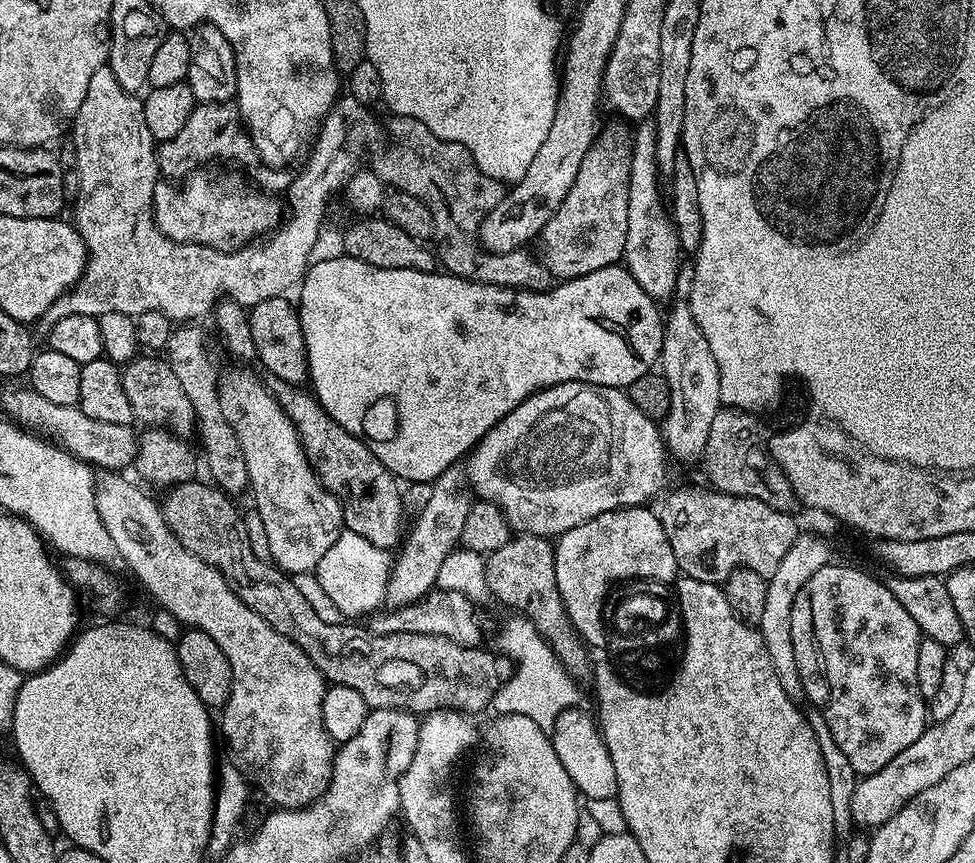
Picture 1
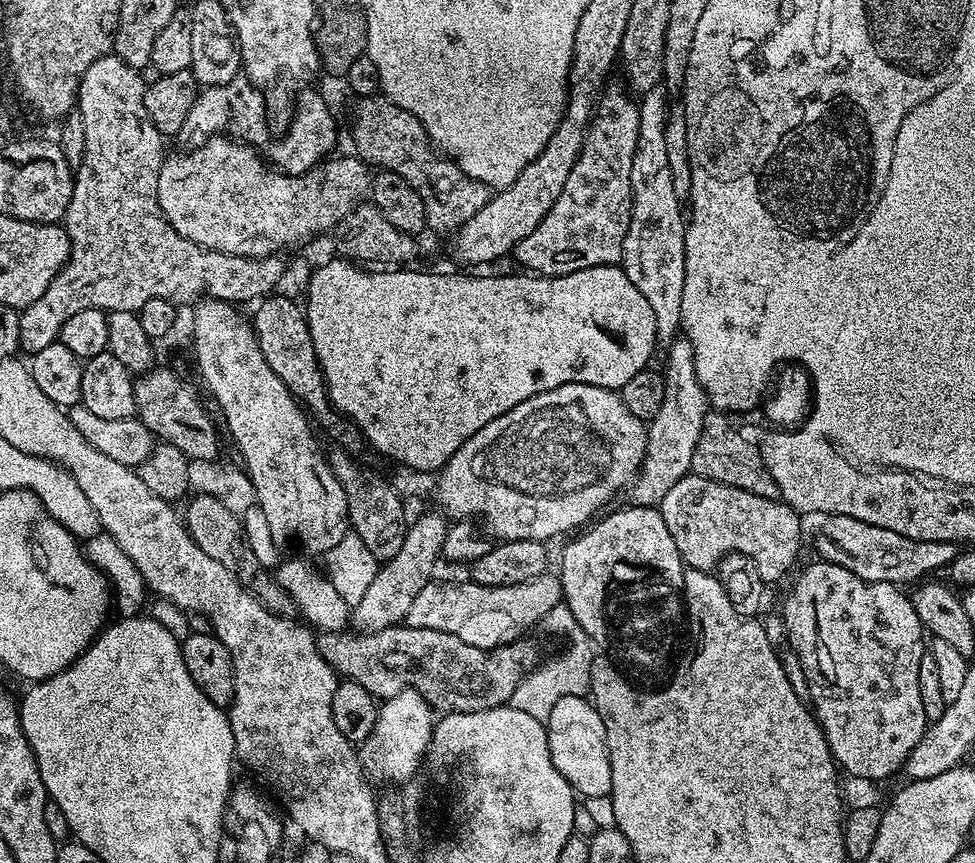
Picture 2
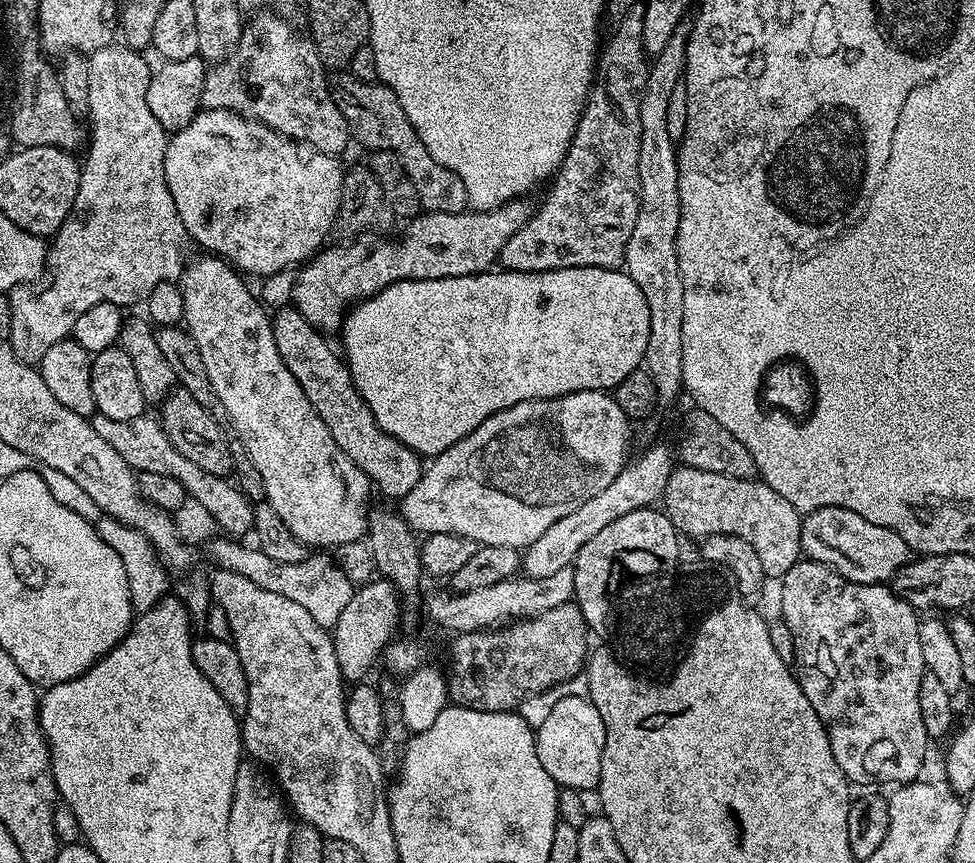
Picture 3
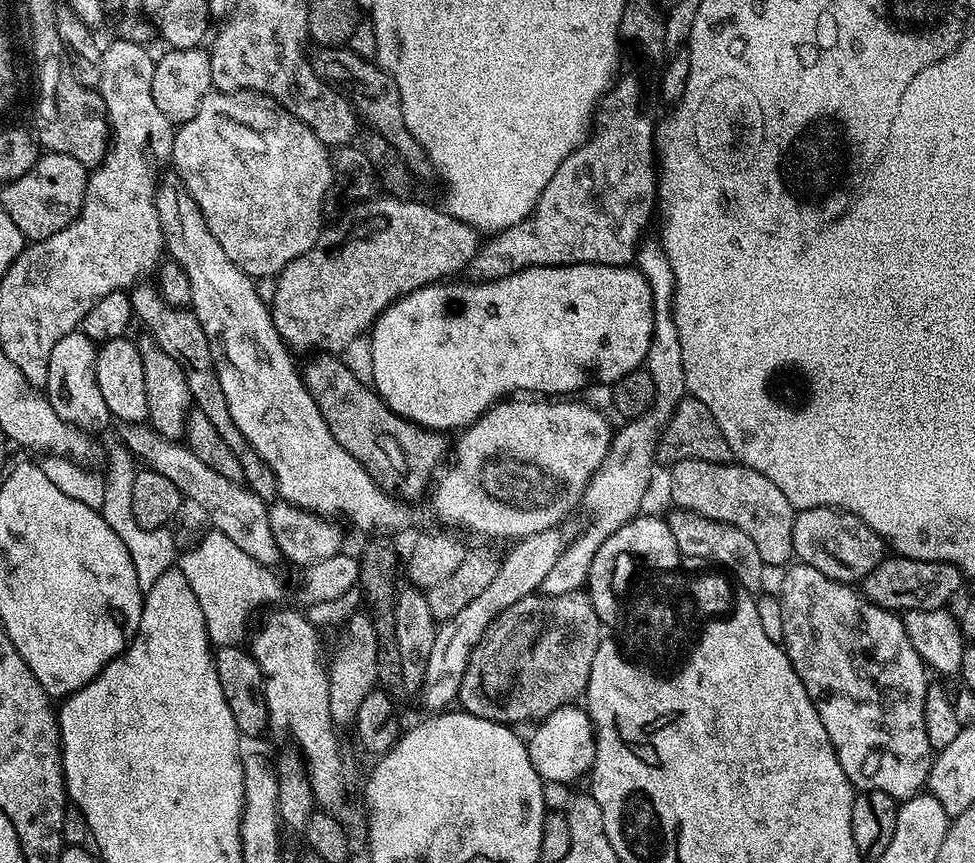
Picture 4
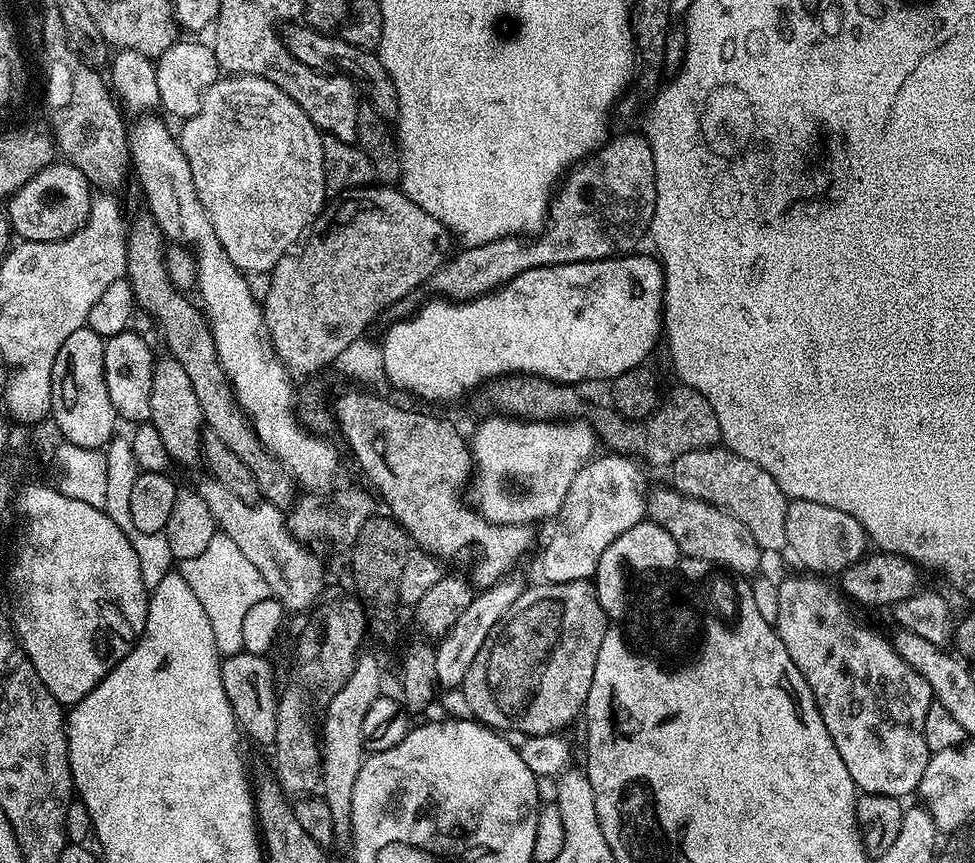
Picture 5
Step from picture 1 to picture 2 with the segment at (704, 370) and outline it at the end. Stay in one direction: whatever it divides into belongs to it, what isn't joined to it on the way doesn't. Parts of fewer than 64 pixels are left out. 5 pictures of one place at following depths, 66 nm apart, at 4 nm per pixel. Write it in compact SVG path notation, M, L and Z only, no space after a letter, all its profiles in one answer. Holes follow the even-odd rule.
M677 338L667 345L666 352L668 369L663 369L662 372L664 378L662 407L647 425L648 442L644 451L644 461L640 463L640 471L626 492L627 503L638 508L659 505L666 490L670 490L674 482L691 473L694 450L704 429L704 419L710 411L708 395L698 382L691 342L687 338Z

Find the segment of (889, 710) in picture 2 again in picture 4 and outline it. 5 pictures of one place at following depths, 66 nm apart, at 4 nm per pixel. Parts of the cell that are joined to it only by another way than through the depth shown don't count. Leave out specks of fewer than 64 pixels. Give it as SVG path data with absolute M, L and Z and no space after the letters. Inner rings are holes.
M796 562L788 570L778 590L785 630L782 647L806 686L806 694L814 702L822 726L826 726L846 778L856 790L882 790L898 802L910 799L927 785L934 750L926 738L924 721L930 672L911 645L903 619L893 609L871 604L863 591L852 589L855 587L851 583L826 578L814 566Z

